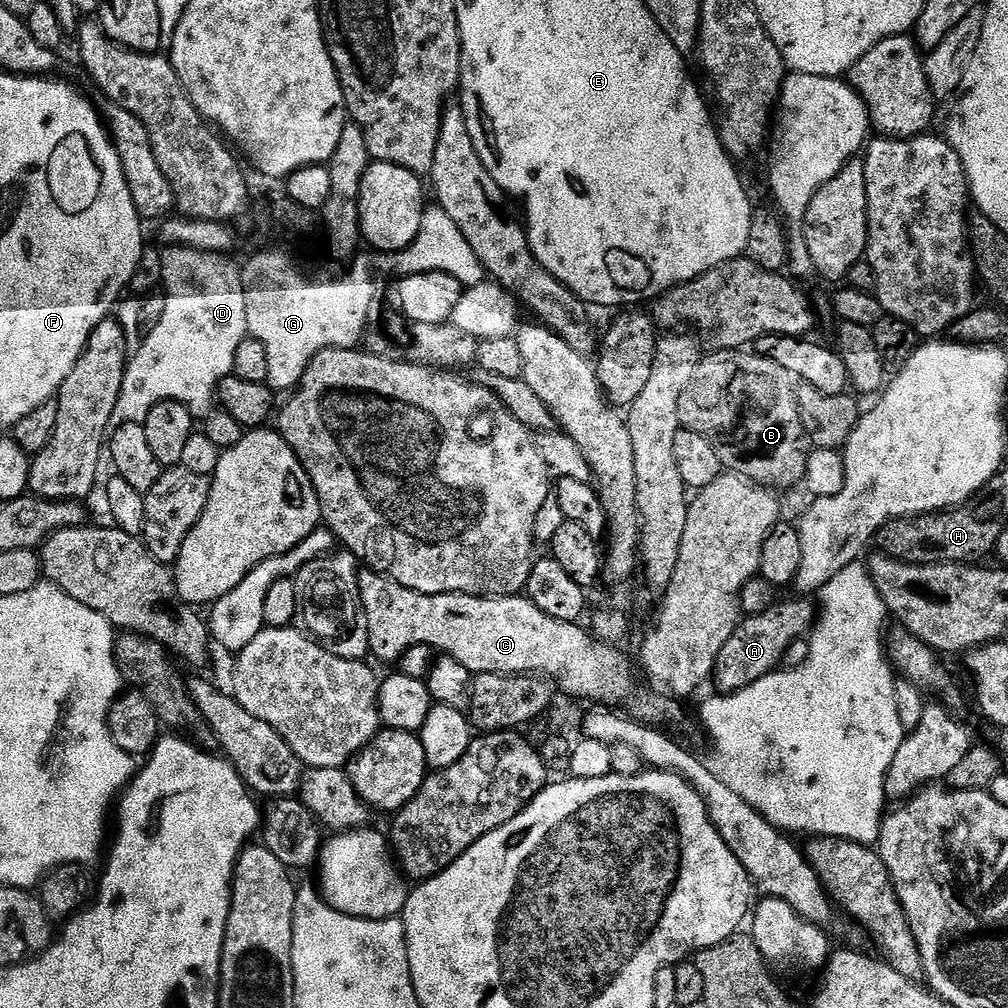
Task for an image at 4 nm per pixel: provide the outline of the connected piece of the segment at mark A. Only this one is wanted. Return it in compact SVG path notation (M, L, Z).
M796 598L800 600L784 600L774 602L770 607L745 615L740 625L730 634L726 646L722 646L722 654L718 654L714 684L721 693L737 692L754 682L758 678L769 676L771 672L781 667L786 650L794 642L805 639L811 633L817 619L818 608L811 599Z

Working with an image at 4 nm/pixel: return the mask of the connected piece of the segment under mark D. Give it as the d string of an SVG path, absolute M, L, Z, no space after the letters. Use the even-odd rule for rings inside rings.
M168 246L163 250L160 268L164 271L166 310L162 313L162 322L158 322L158 326L154 326L143 337L142 343L128 361L122 378L122 394L118 394L118 406L114 406L114 414L110 418L110 429L123 424L143 424L150 410L154 410L158 402L167 400L186 406L193 418L204 418L217 403L220 383L233 375L238 346L248 336L246 294L241 269L237 265L235 268L227 255L218 252L179 246Z

